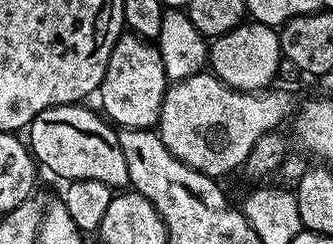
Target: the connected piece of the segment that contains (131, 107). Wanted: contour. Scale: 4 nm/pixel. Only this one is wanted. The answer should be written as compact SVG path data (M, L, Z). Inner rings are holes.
M122 32L115 43L115 51L111 51L99 90L104 116L121 129L153 129L161 114L166 88L163 59L156 44L138 37L136 33Z

